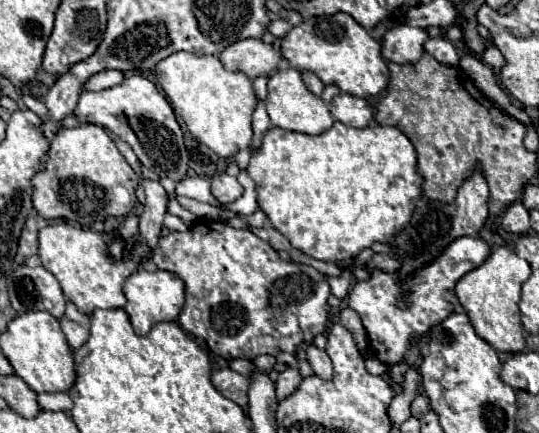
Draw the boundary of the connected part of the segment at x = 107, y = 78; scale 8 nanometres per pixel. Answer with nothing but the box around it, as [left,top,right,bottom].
[83,69,125,91]

